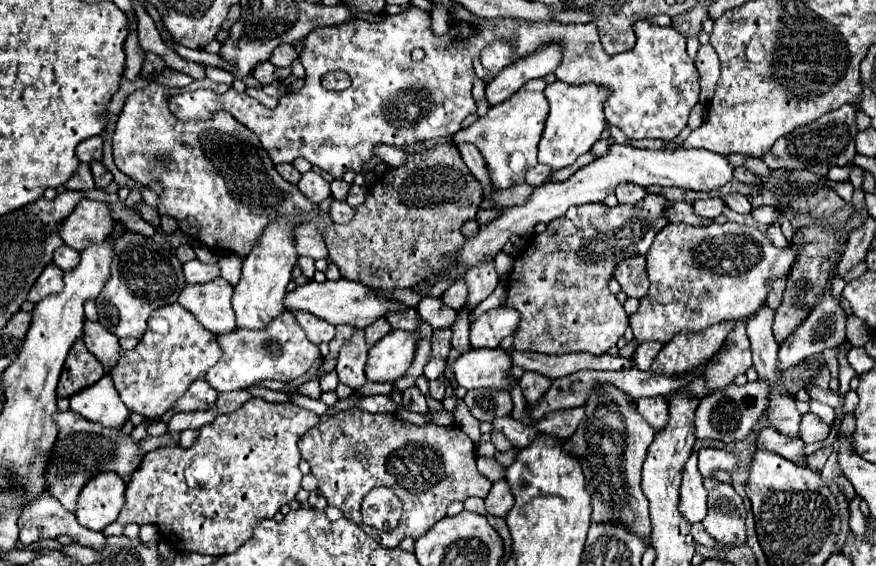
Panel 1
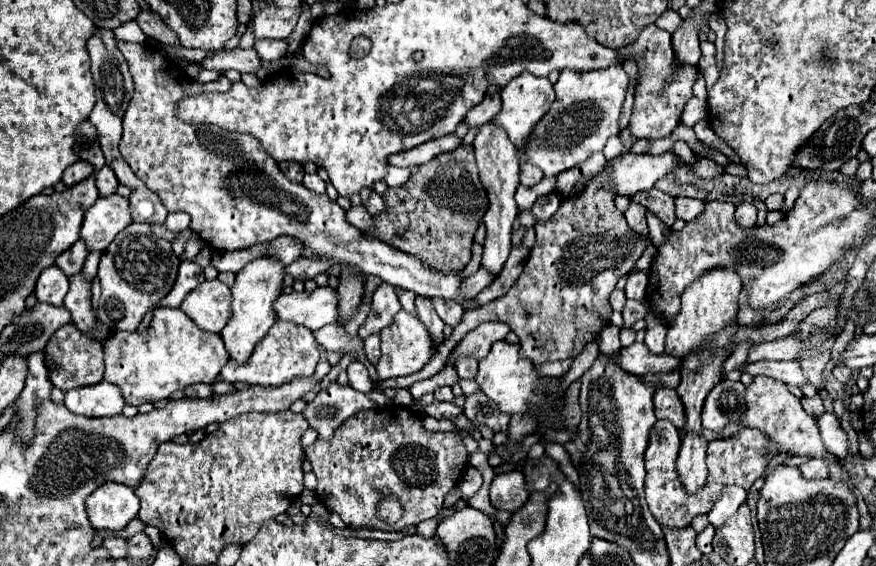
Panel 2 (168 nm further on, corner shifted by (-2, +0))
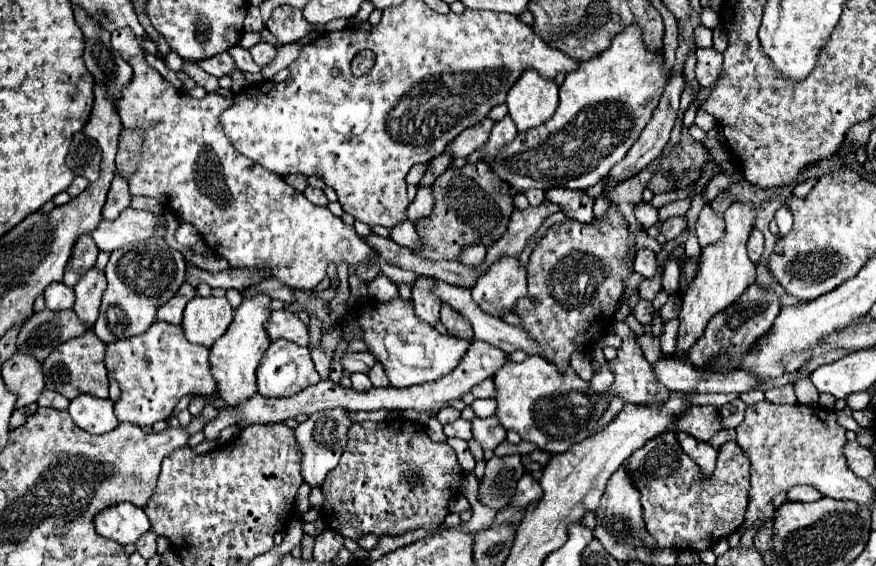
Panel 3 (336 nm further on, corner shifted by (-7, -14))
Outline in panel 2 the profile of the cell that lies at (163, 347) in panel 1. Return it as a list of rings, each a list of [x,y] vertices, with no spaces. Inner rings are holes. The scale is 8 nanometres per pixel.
[[[160,306],[152,314],[150,328],[144,334],[136,332],[114,332],[106,342],[104,342],[104,380],[120,386],[124,402],[130,406],[140,406],[144,402],[158,402],[164,398],[170,398],[172,392],[184,390],[190,384],[196,382],[206,382],[212,384],[220,372],[220,368],[230,360],[228,350],[222,342],[220,336],[214,336],[212,332],[202,332],[196,328],[196,324],[186,318],[186,314],[180,308],[168,308]]]

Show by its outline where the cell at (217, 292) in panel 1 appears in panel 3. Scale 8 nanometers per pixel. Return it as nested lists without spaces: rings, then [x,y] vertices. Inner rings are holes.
[[[195,296],[185,306],[181,328],[189,342],[211,348],[213,342],[225,334],[231,320],[233,308],[227,298]]]

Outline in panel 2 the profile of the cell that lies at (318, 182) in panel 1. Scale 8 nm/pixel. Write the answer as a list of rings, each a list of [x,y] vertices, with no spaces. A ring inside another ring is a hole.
[[[306,174],[306,176],[304,176],[304,180],[302,180],[302,184],[304,184],[308,190],[316,192],[316,194],[326,192],[326,184],[322,182],[322,178],[320,178],[318,174]]]

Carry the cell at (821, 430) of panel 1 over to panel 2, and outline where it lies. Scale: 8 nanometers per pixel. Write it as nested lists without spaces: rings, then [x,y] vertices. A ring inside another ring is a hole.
[[[822,414],[818,416],[818,428],[820,428],[820,436],[824,446],[828,448],[830,454],[834,454],[836,458],[846,458],[848,456],[848,438],[838,422],[838,418],[834,414]]]

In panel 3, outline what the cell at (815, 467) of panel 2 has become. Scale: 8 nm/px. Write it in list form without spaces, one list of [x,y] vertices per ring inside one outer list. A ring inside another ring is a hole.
[[[795,486],[787,492],[787,502],[815,502],[823,498],[823,494],[819,494],[813,486]]]

